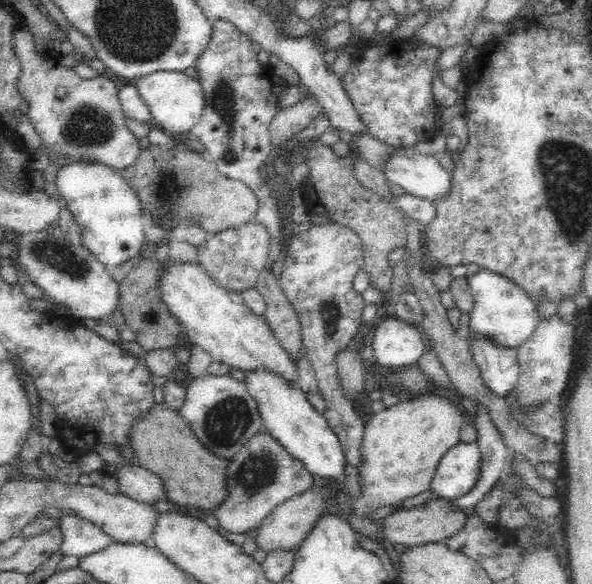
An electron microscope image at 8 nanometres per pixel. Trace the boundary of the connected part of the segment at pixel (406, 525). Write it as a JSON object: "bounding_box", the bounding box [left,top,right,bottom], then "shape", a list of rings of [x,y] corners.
{"bounding_box":[378,498,468,548],"shape":[[[436,498],[428,501],[425,505],[416,507],[416,509],[397,508],[395,512],[380,519],[381,525],[378,527],[384,539],[390,544],[400,544],[410,548],[452,538],[459,530],[463,529],[467,519],[468,516],[460,508],[454,508],[450,500]]]}

